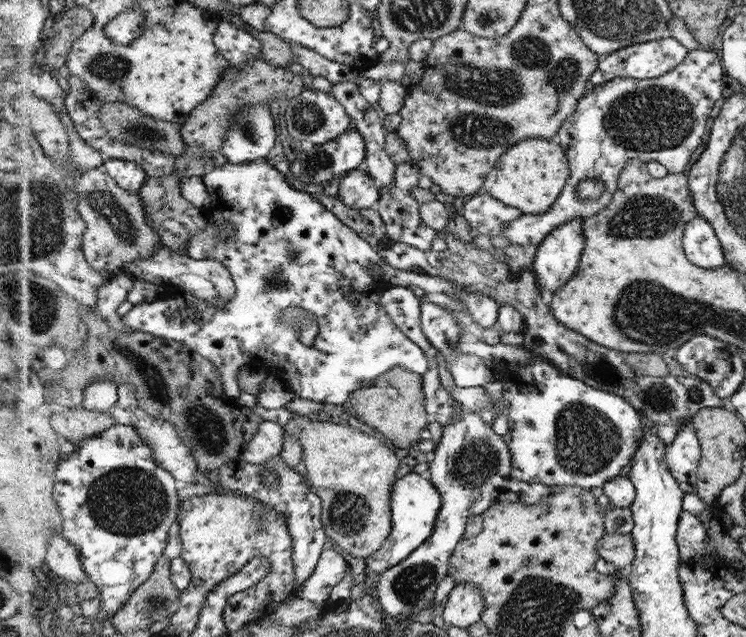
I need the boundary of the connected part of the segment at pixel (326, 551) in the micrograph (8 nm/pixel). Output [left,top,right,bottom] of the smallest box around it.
[297,546,349,603]

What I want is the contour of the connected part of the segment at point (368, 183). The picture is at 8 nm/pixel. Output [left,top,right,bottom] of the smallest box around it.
[339,168,382,210]

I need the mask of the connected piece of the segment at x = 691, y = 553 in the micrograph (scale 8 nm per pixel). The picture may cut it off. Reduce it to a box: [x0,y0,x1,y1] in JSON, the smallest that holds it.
[677,511,707,562]

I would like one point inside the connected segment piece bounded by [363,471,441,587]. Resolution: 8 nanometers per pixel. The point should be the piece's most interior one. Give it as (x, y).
(415, 503)

